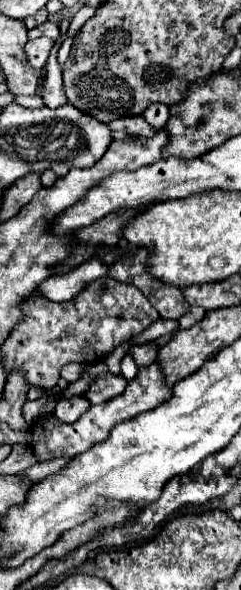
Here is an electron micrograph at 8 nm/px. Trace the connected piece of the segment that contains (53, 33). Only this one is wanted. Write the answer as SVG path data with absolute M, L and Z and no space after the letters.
M46 21L46 23L42 23L42 25L36 25L34 29L28 31L28 37L30 37L30 39L36 39L36 37L50 37L50 39L56 41L58 35L60 35L60 29L58 29L58 25L52 23L52 21Z

